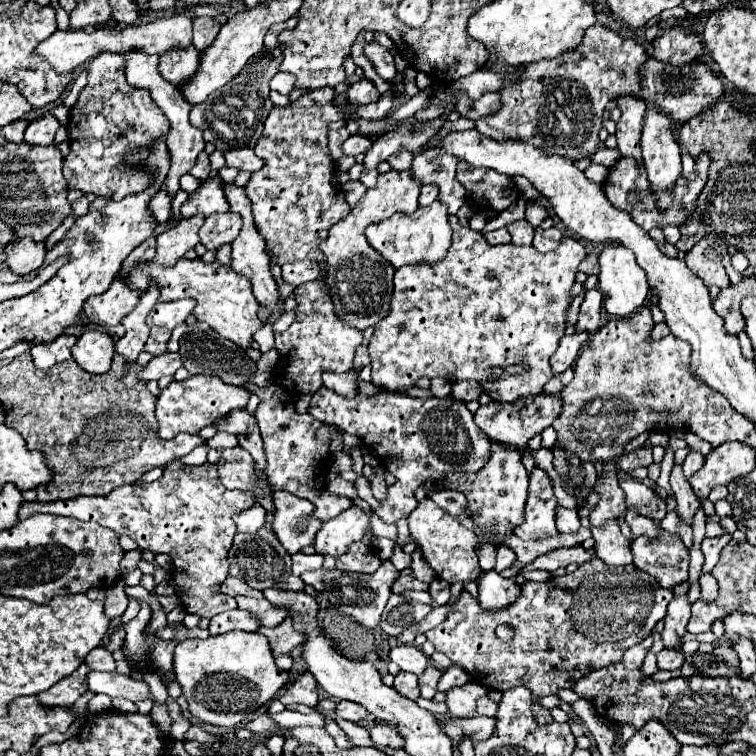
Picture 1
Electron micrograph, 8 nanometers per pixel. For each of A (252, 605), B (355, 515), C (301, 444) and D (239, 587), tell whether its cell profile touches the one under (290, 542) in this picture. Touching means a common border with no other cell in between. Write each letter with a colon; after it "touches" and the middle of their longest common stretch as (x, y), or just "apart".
A: apart
B: touches (316, 533)
C: touches (305, 499)
D: apart

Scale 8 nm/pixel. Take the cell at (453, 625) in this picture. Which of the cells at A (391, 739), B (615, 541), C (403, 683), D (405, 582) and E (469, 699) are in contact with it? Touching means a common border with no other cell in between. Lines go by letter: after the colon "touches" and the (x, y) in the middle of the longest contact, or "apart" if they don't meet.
A: apart
B: touches (609, 564)
C: apart
D: apart
E: touches (479, 683)

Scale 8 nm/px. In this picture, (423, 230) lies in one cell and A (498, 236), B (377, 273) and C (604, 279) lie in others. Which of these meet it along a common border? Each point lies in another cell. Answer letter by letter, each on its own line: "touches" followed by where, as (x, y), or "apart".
A: apart
B: touches (382, 221)
C: apart

